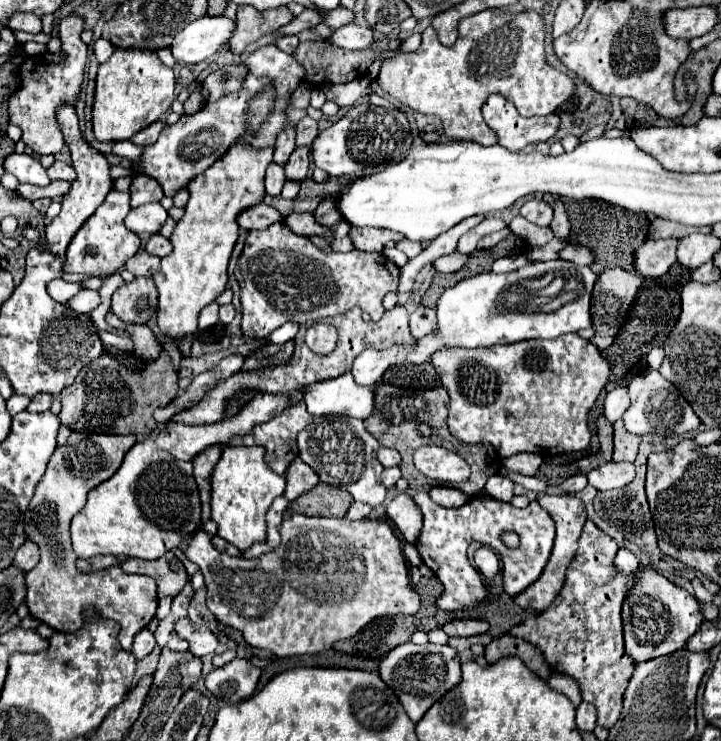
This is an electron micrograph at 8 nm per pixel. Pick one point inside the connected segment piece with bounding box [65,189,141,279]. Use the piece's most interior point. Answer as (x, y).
(102, 245)

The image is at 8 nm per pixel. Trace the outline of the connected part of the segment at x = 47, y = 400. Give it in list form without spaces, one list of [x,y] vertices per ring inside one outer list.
[[[39,393],[39,395],[35,395],[35,397],[31,399],[31,405],[27,407],[27,411],[31,411],[31,413],[49,411],[51,403],[53,403],[53,395],[49,395],[49,393]]]

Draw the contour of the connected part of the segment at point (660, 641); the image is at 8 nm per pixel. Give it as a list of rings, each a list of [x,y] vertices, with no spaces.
[[[641,567],[639,583],[629,591],[623,603],[623,631],[625,631],[625,653],[635,661],[649,661],[661,655],[671,655],[685,647],[685,643],[699,631],[703,623],[699,603],[685,589],[677,587],[669,579]]]

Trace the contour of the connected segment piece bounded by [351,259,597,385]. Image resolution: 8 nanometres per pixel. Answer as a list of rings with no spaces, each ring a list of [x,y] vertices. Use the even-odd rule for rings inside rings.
[[[553,259],[543,263],[529,263],[511,273],[481,273],[459,281],[455,287],[443,291],[437,301],[439,333],[417,341],[413,351],[365,349],[355,361],[351,375],[357,385],[375,385],[391,365],[427,363],[431,355],[443,347],[489,347],[497,343],[517,343],[525,339],[555,339],[565,333],[591,327],[591,291],[597,275],[589,267],[571,261]]]

